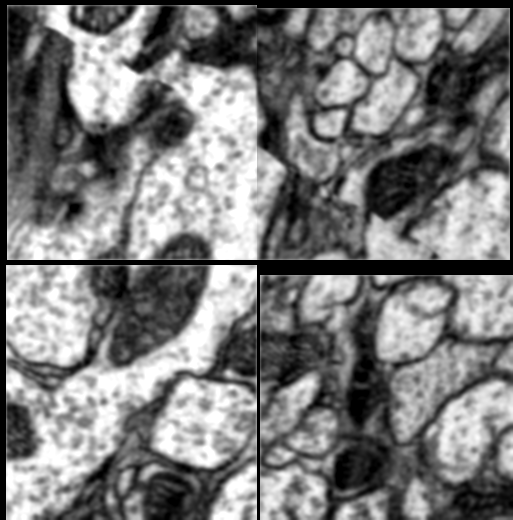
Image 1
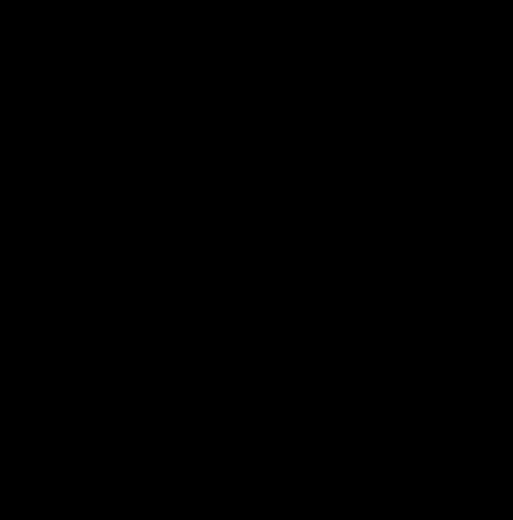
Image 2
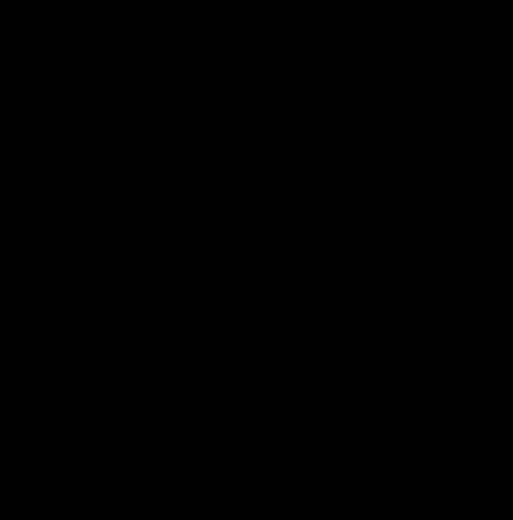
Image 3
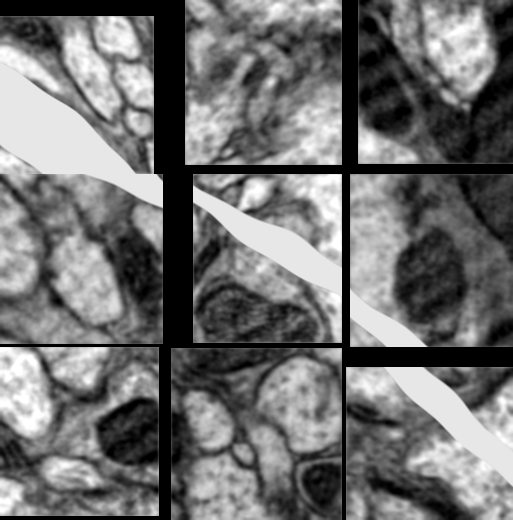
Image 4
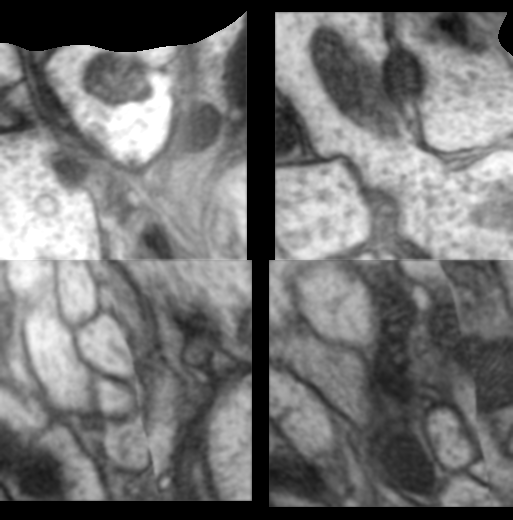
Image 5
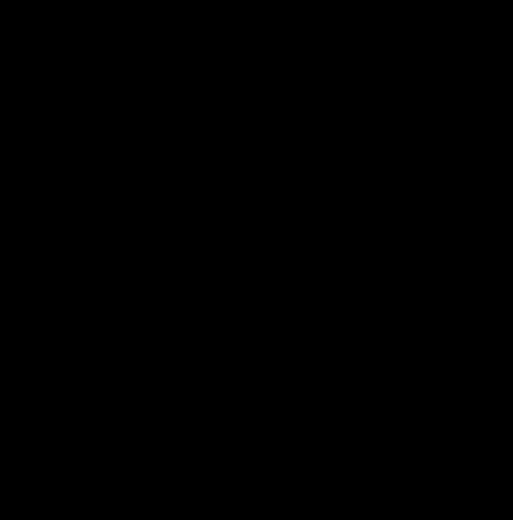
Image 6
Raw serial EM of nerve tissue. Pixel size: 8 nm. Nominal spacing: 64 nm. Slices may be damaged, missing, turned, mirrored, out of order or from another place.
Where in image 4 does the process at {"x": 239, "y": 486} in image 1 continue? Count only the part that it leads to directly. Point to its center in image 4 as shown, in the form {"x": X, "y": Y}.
{"x": 226, "y": 518}

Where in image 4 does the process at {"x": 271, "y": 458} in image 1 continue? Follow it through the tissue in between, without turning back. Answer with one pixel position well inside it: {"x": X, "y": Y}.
{"x": 241, "y": 452}

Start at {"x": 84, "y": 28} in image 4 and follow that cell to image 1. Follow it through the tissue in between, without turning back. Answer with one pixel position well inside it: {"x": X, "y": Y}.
{"x": 385, "y": 103}

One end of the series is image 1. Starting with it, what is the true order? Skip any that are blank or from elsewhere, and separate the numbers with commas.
1, 5, 4

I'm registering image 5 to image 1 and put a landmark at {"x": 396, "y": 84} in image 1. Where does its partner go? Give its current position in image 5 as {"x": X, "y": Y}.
{"x": 47, "y": 336}

